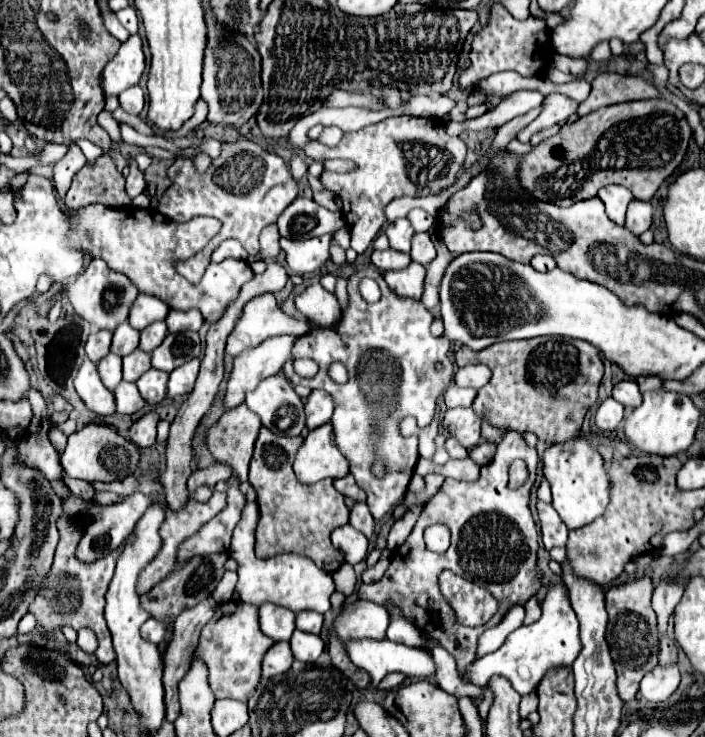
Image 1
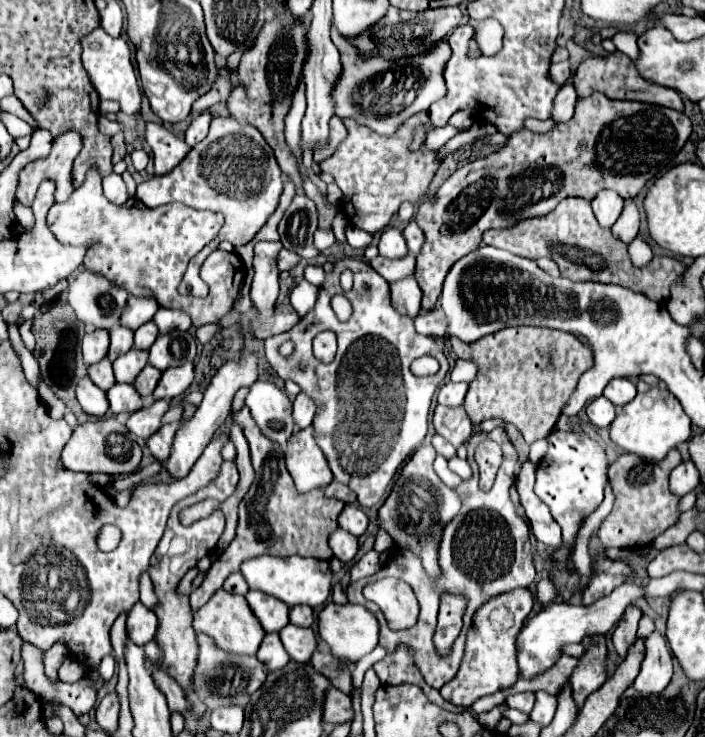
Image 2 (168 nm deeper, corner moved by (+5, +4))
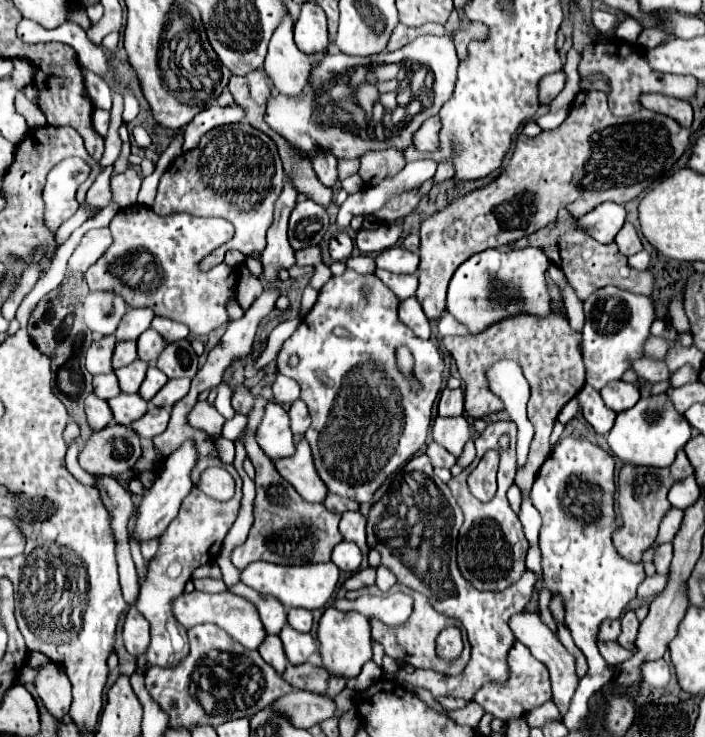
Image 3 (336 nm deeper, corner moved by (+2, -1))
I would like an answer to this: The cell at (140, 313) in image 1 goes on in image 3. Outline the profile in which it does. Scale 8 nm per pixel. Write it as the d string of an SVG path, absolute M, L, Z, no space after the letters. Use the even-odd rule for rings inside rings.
M127 309L127 315L123 317L123 323L119 323L115 337L119 341L135 341L145 329L151 327L155 313L151 309Z

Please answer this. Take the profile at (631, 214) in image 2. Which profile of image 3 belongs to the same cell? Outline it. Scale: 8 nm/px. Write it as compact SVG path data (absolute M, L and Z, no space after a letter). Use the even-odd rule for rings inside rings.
M625 223L625 225L623 225L623 229L617 233L615 243L617 243L619 251L621 251L623 255L627 255L627 257L629 257L629 255L635 255L635 253L639 253L639 251L643 249L641 239L639 239L639 235L637 235L637 231L635 231L635 227L633 227L631 223Z

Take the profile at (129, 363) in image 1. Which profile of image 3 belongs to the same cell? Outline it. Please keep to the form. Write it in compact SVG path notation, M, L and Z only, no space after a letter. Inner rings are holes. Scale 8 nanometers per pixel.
M135 359L131 365L125 365L123 369L117 369L115 375L119 379L119 387L123 393L137 393L143 379L145 379L147 363L141 359Z

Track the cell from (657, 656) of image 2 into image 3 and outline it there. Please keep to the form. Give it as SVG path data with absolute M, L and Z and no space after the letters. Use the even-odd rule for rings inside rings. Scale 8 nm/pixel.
M665 659L645 661L641 665L641 677L651 687L665 687L671 679L671 671L669 671L669 665L665 663Z

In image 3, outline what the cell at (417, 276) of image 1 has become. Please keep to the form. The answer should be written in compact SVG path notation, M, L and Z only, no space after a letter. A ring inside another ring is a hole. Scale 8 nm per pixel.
M415 297L403 301L399 305L399 319L401 323L405 323L419 339L429 339L431 335L431 327L429 327L429 321L423 313L423 309L419 307L419 301Z

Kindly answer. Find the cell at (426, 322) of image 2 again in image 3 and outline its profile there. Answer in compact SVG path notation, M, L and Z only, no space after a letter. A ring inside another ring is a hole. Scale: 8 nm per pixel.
M443 313L439 319L439 333L441 335L469 335L469 329L461 325L451 313Z

